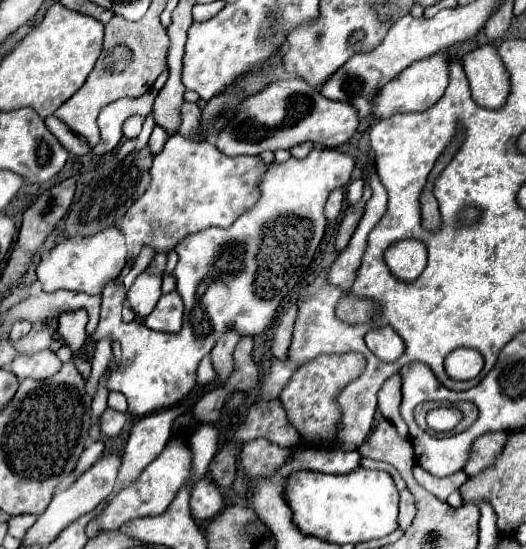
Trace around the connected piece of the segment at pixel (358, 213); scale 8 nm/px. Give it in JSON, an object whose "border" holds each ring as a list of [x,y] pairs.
{"border":[[[367,184],[361,202],[357,202],[357,204],[353,204],[353,206],[347,206],[345,216],[343,216],[341,224],[339,224],[337,240],[335,240],[335,244],[337,244],[337,252],[341,252],[341,250],[347,246],[347,242],[351,240],[351,234],[355,232],[355,228],[357,228],[361,216],[363,216],[363,208],[365,208],[365,204],[367,204],[369,198],[371,198],[371,188],[369,188],[369,184]]]}

